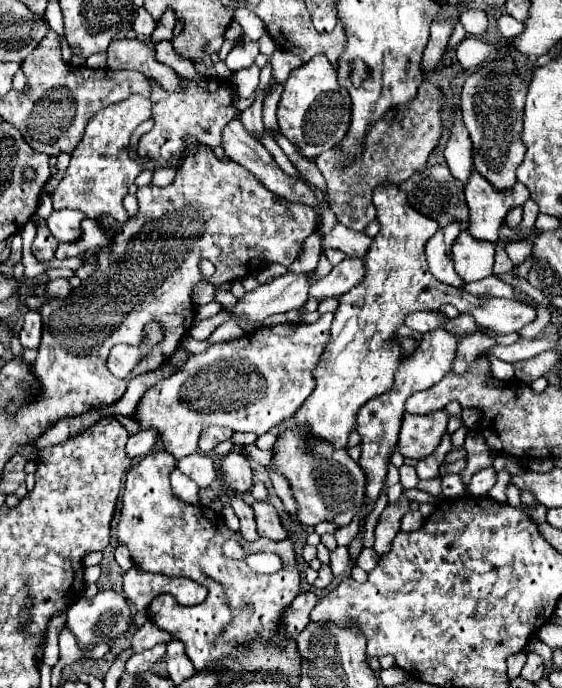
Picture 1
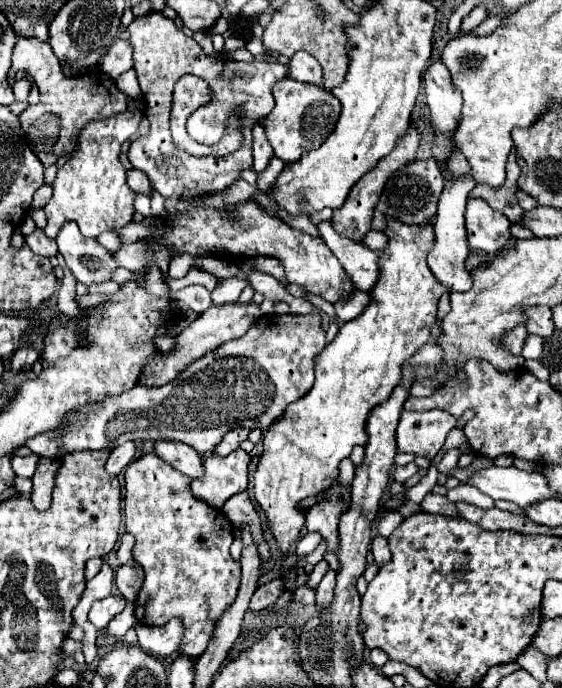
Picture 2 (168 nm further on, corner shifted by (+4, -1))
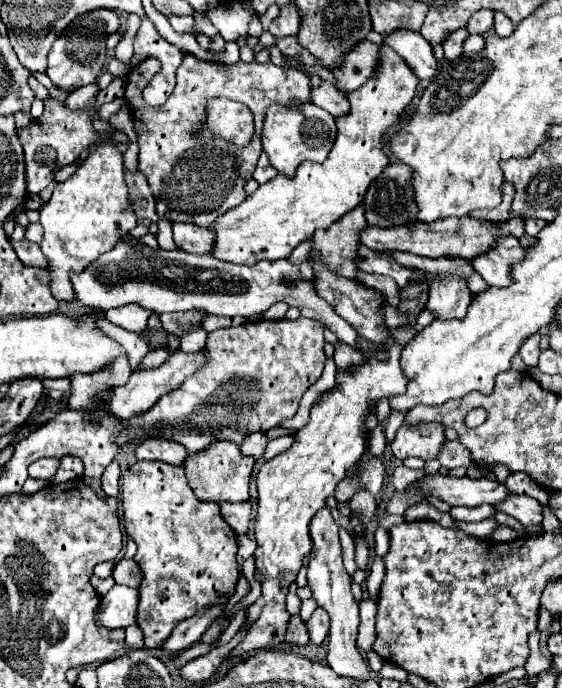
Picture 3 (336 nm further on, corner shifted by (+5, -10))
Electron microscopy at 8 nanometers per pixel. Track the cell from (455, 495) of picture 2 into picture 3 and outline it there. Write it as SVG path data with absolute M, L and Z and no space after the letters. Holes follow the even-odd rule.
M489 504L477 506L477 508L451 508L449 512L455 520L465 520L465 522L479 522L489 516L495 516L495 508Z

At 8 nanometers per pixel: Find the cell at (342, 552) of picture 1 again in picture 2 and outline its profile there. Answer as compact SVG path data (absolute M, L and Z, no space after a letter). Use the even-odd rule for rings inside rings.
M328 569L328 573L322 577L316 589L316 605L320 607L320 611L326 611L330 607L332 597L334 597L334 583L336 583L336 571Z

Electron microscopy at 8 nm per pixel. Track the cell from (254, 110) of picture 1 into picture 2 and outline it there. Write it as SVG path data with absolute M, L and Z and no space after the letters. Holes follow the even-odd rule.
M254 125L254 171L256 173L264 171L272 157L274 157L274 153L272 153L272 147L266 139L262 125Z

